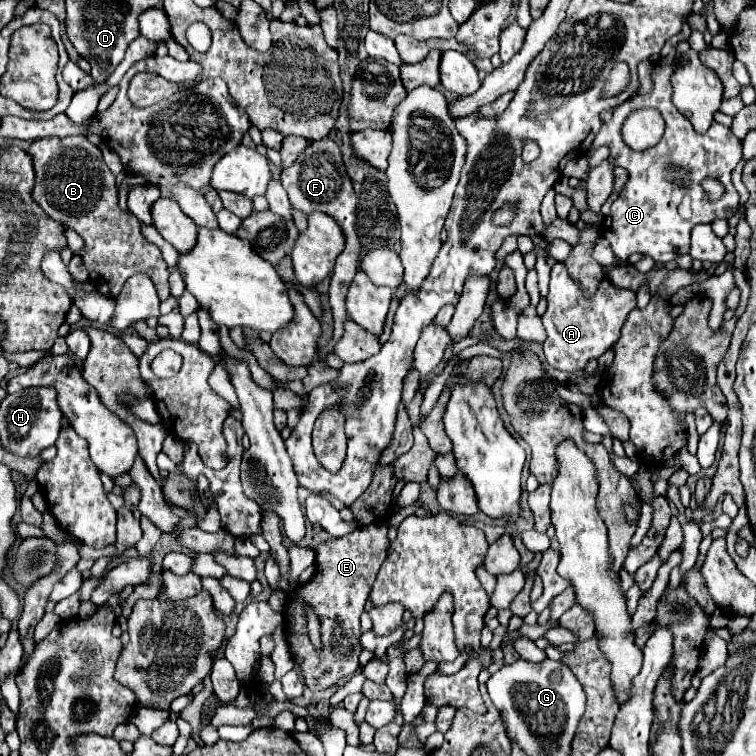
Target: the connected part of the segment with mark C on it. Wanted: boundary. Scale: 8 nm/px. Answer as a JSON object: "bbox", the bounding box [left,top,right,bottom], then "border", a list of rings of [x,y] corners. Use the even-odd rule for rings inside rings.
{"bbox":[596,64,742,264],"border":[[[656,64],[652,68],[652,90],[638,94],[618,106],[612,114],[612,120],[606,122],[596,134],[596,142],[610,148],[610,164],[622,166],[628,172],[626,186],[612,202],[610,216],[600,226],[600,234],[610,242],[616,258],[622,262],[626,262],[626,258],[634,252],[650,256],[656,264],[666,264],[676,256],[688,254],[690,232],[696,224],[714,222],[716,218],[730,218],[738,208],[738,192],[732,184],[732,170],[742,160],[740,140],[730,128],[718,122],[712,122],[704,134],[694,132],[692,124],[672,104],[672,72],[674,64]],[[640,106],[652,106],[660,110],[662,118],[666,120],[666,132],[654,148],[634,152],[624,144],[620,128],[628,114]],[[708,176],[714,176],[724,186],[724,194],[714,202],[702,188],[702,180]]]}

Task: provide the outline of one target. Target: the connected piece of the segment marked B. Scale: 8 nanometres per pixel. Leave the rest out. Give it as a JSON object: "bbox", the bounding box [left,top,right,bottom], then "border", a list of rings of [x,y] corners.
{"bbox":[32,136,170,300],"border":[[[66,136],[66,138],[42,138],[40,140],[40,186],[34,186],[32,192],[34,200],[40,204],[40,208],[56,222],[76,230],[82,240],[84,240],[84,250],[80,252],[80,258],[88,270],[90,282],[94,288],[108,298],[116,298],[118,292],[122,290],[124,282],[134,276],[134,274],[148,274],[156,286],[158,298],[166,300],[170,296],[168,288],[168,264],[164,262],[158,246],[150,244],[142,232],[138,220],[130,216],[128,212],[122,212],[118,208],[118,190],[116,190],[116,180],[114,174],[108,170],[102,152],[98,146],[88,142],[84,136]]]}

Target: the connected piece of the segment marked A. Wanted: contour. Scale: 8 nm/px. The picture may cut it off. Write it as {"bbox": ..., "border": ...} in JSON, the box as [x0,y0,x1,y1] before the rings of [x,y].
{"bbox":[542,264,636,372],"border":[[[564,264],[552,266],[550,292],[546,300],[548,310],[542,316],[544,328],[548,332],[548,338],[544,342],[544,356],[552,368],[564,372],[584,370],[592,358],[600,358],[606,350],[610,350],[620,338],[620,328],[626,322],[630,310],[636,308],[636,292],[618,288],[612,282],[610,292],[602,294],[602,300],[588,300],[578,282],[570,278]]]}

